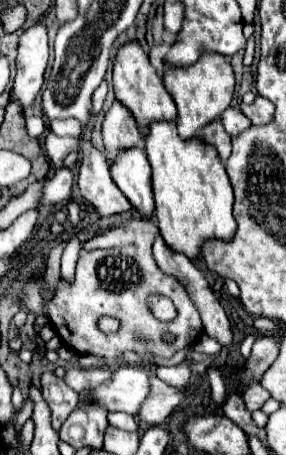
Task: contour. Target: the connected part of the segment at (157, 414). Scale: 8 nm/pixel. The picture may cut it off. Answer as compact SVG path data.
M152 376L148 400L144 400L144 404L140 406L140 412L136 416L146 426L164 424L166 418L174 412L174 408L186 400L186 396L188 396L188 390L180 392L180 390L164 384L160 378Z

